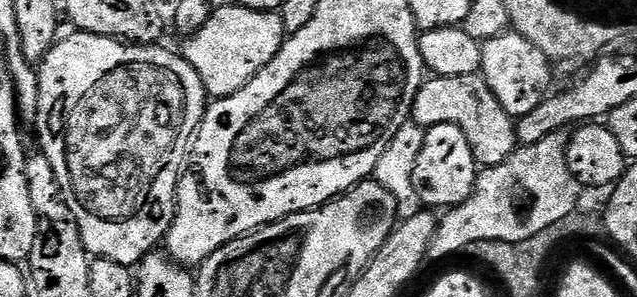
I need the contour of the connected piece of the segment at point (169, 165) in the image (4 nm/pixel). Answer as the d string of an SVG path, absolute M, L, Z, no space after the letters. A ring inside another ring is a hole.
M73 32L70 38L62 37L56 46L47 52L47 56L37 71L39 80L39 112L35 129L41 137L40 153L51 160L51 168L55 168L55 176L59 176L59 188L63 188L63 196L67 208L75 216L79 224L81 239L88 253L93 258L115 260L115 264L123 264L130 268L136 267L149 254L154 253L164 243L165 235L173 227L173 217L177 211L177 183L180 182L183 171L187 166L187 159L191 143L197 133L198 126L205 116L207 109L207 95L201 77L191 68L180 53L172 54L164 50L161 44L126 44L115 38L104 38L98 34Z

